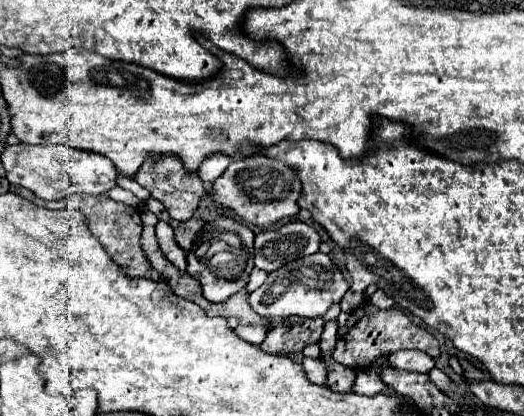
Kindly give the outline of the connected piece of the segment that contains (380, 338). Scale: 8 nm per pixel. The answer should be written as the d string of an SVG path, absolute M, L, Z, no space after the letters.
M367 302L349 314L347 324L339 328L337 340L339 342L335 346L333 358L339 364L349 366L349 368L369 368L373 360L381 354L391 354L397 350L411 350L411 348L421 348L433 358L439 356L439 344L429 330L411 322L400 309L377 310L369 306Z

